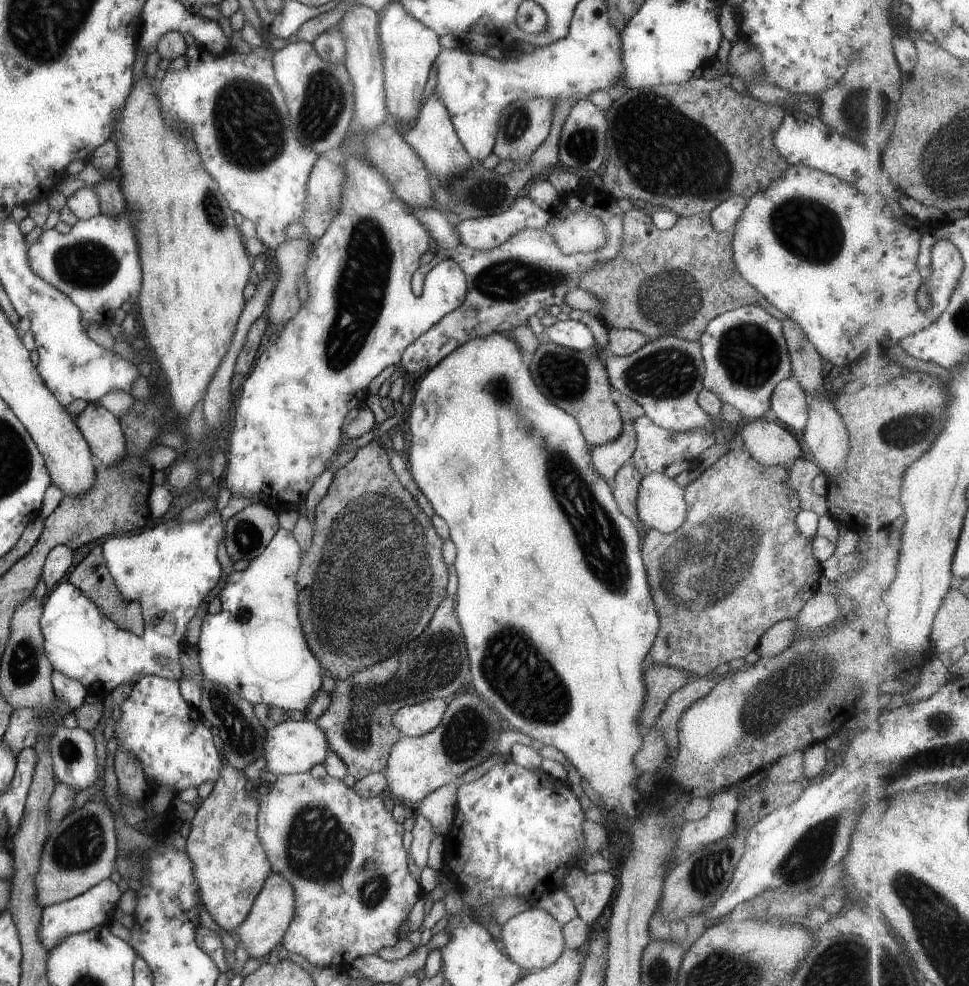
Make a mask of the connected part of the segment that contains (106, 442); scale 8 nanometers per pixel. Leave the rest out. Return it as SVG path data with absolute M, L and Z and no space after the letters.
M87 403L73 419L89 445L95 467L112 465L124 457L124 436L114 412L99 403Z

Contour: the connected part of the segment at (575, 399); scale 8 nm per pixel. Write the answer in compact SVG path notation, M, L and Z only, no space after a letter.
M548 342L540 344L526 357L529 372L537 388L557 408L576 418L589 448L618 437L622 416L611 399L612 386L609 384L604 363L597 358L595 351L576 351Z

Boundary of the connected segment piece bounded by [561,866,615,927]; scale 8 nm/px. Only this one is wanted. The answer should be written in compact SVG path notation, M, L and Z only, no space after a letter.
M572 866L568 873L562 880L561 889L563 889L572 900L578 917L586 922L590 927L593 920L597 918L609 898L613 895L613 888L615 888L615 878L610 873L598 872L598 873L586 873L585 871L578 870L575 866Z

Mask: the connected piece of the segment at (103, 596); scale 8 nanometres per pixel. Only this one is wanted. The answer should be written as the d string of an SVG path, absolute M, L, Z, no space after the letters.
M95 546L74 568L67 574L67 580L75 588L79 589L83 594L92 600L103 615L109 617L120 629L125 629L131 634L141 636L143 632L144 622L142 621L139 606L133 601L121 600L121 595L113 583L112 576L106 567L106 561L101 555L101 546Z

